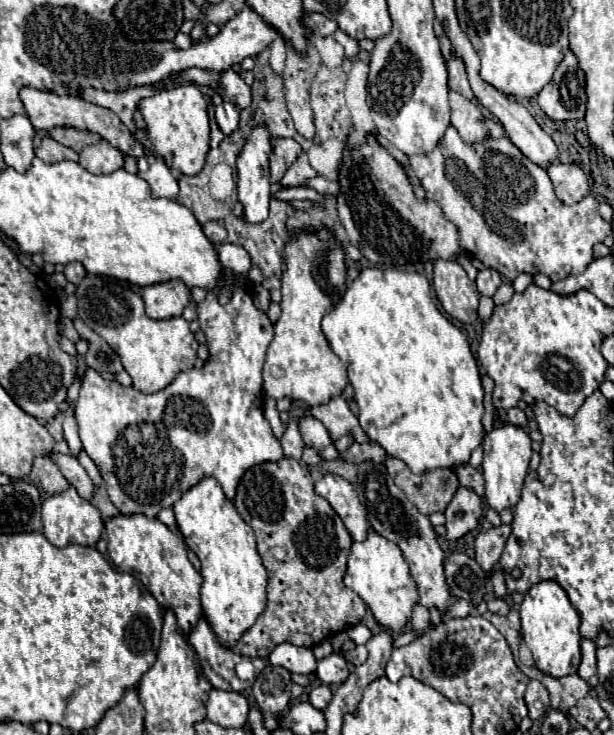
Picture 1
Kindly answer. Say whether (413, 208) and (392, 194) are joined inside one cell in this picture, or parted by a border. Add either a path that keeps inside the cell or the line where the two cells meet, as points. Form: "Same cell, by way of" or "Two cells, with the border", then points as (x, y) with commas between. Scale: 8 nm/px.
Same cell, by way of (403, 198)

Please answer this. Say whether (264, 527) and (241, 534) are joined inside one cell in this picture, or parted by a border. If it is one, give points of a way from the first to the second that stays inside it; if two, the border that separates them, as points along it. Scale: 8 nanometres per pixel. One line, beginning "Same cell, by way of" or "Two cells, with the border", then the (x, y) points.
Two cells, with the border (232, 500), (241, 519), (254, 532), (259, 555), (269, 574), (267, 606), (263, 611)

